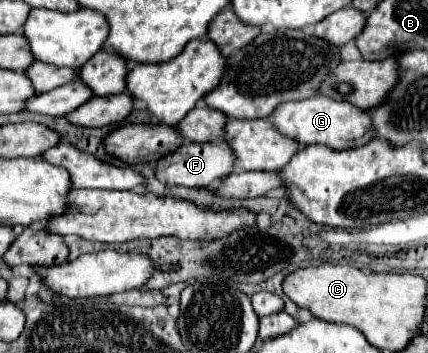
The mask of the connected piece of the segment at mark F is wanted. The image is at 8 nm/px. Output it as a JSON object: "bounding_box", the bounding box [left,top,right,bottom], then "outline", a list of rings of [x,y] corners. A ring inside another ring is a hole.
{"bounding_box":[157,142,235,186],"outline":[[[185,142],[179,150],[173,154],[167,154],[157,162],[157,178],[167,184],[181,184],[181,186],[211,186],[215,180],[223,180],[233,172],[235,154],[227,144],[213,142],[213,144],[197,144],[197,142]]]}

